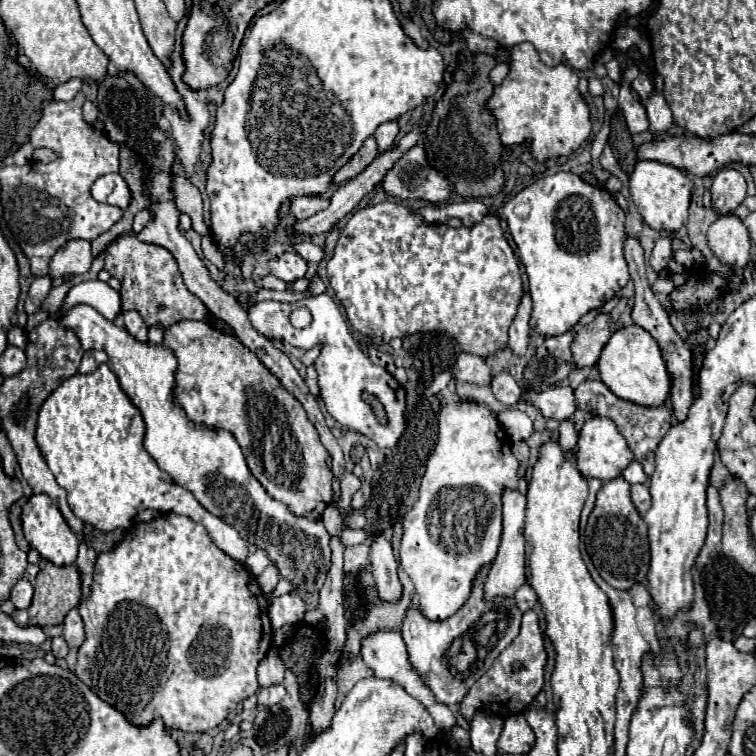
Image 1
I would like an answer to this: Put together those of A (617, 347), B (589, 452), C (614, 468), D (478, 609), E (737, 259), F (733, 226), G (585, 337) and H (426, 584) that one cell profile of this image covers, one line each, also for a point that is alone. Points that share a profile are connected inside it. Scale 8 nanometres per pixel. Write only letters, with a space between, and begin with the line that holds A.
A
B C
D
E F
G
H

